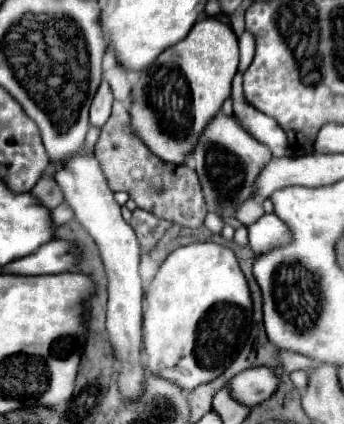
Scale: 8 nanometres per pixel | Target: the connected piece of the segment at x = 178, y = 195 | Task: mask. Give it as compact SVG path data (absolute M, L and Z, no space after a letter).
M114 100L112 114L108 122L102 126L102 134L98 138L94 152L102 164L102 170L106 174L112 192L128 192L138 208L162 220L170 220L186 228L198 228L204 224L208 210L196 172L188 166L174 166L168 162L160 162L160 158L154 156L146 148L146 144L134 134L130 126L128 108L122 102Z

